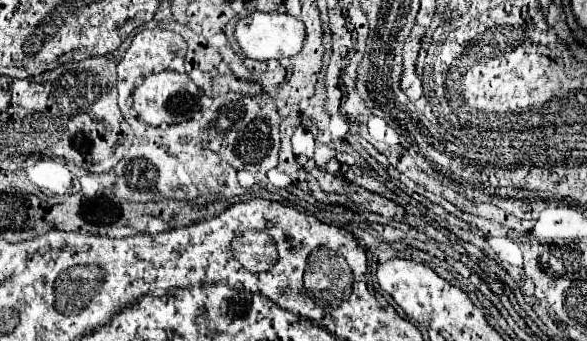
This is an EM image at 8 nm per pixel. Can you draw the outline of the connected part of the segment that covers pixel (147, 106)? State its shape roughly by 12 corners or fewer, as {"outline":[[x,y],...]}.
{"outline":[[150,74],[134,90],[146,124],[178,124],[200,110],[188,74]]}

